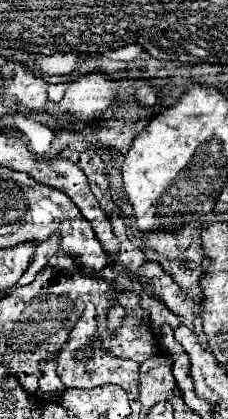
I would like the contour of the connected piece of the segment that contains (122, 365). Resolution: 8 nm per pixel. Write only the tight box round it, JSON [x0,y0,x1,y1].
[57,306,139,400]

